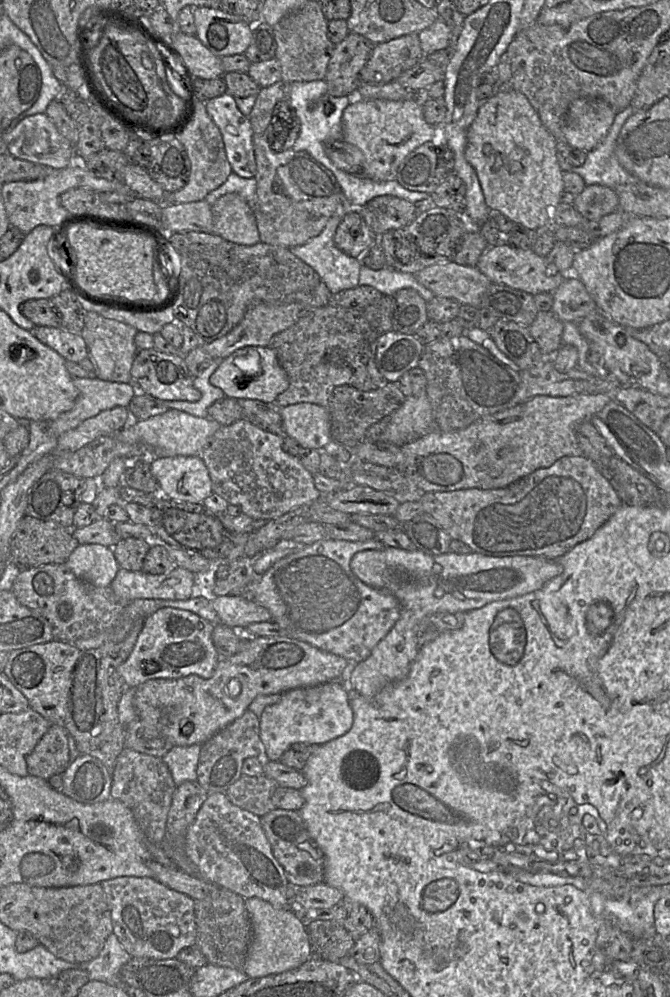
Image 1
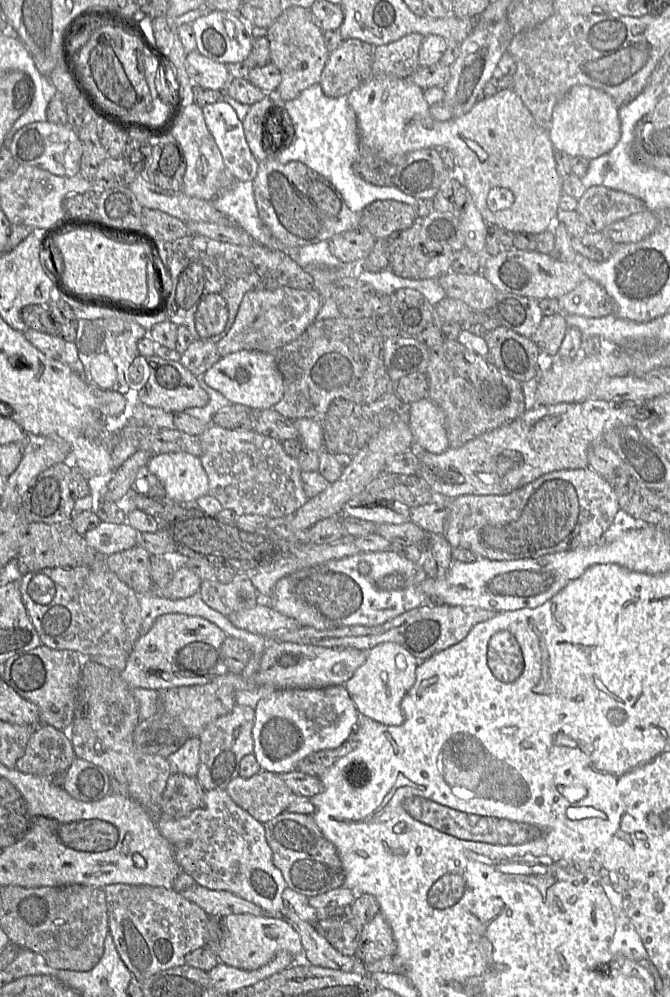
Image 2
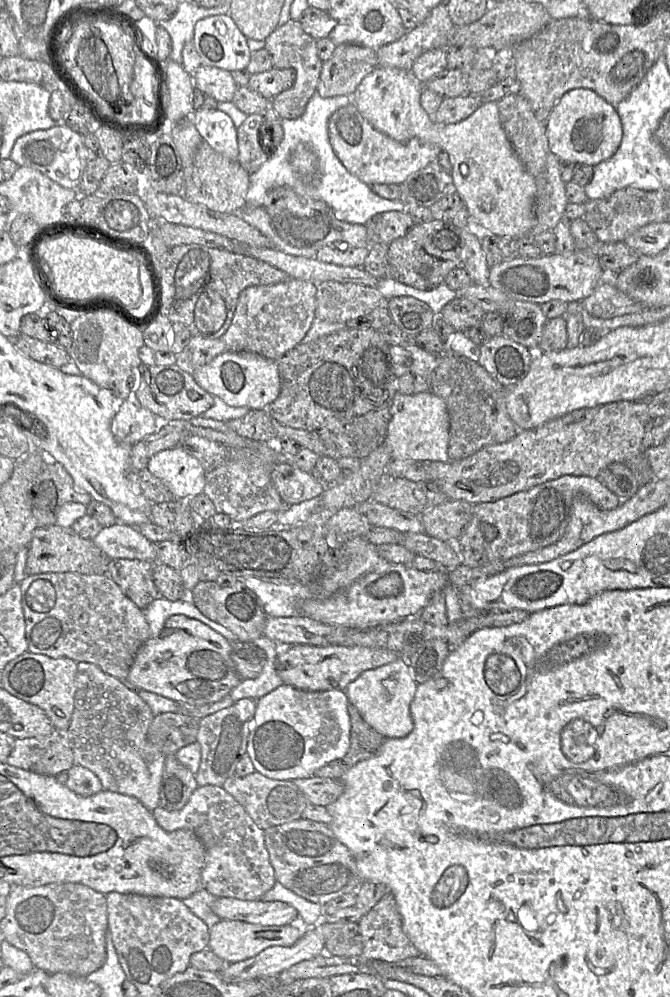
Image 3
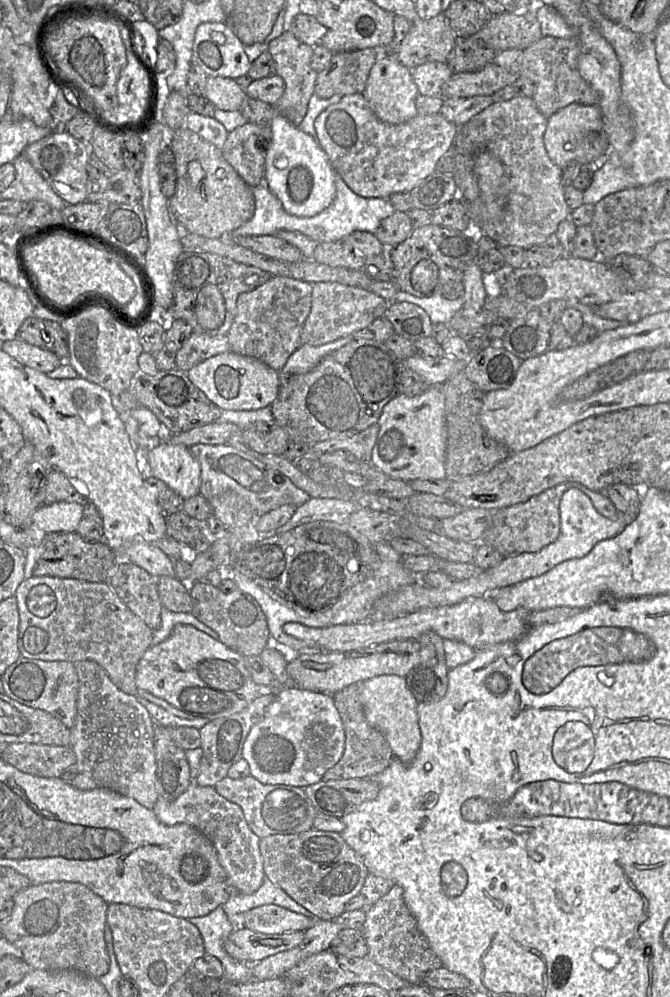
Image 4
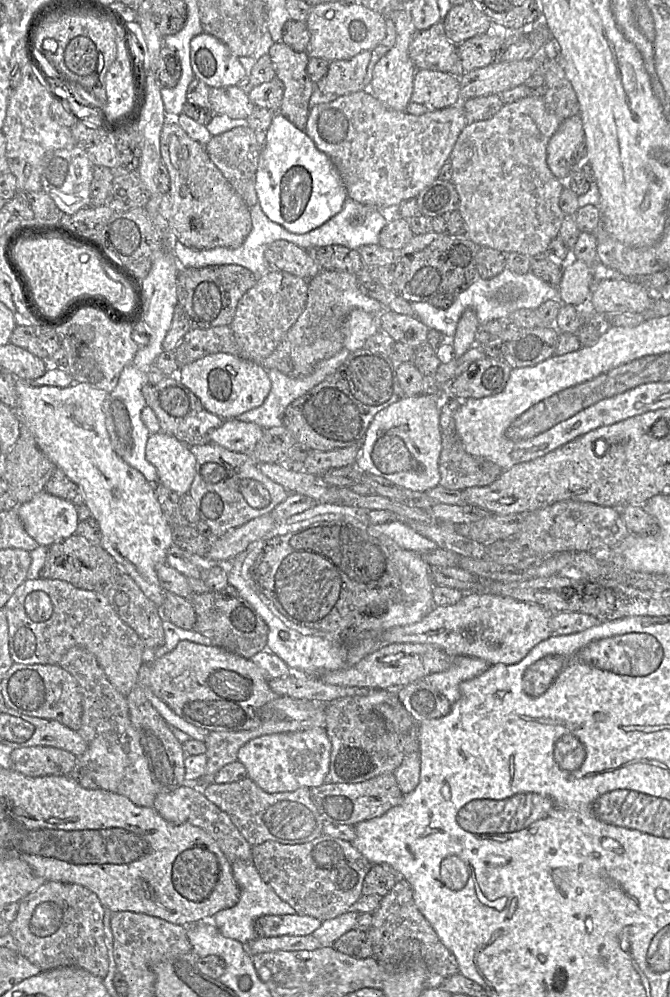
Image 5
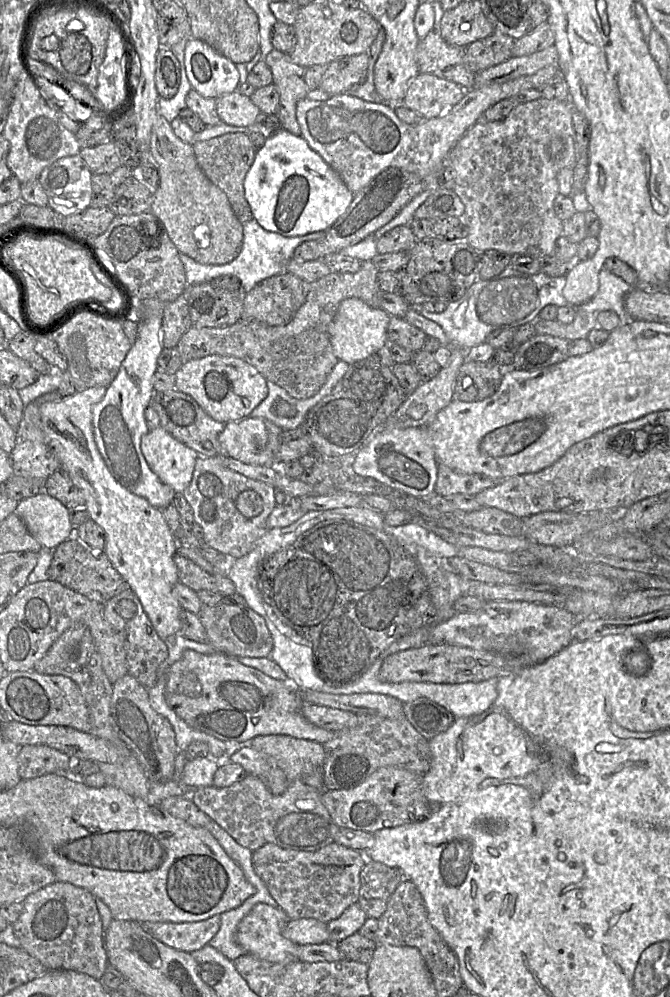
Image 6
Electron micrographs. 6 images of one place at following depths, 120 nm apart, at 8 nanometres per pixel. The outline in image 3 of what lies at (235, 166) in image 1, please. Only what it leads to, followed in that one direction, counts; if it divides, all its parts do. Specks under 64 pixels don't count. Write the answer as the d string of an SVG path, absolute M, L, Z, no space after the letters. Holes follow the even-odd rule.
M218 109L197 110L192 121L203 141L226 158L237 160L237 128L227 114Z

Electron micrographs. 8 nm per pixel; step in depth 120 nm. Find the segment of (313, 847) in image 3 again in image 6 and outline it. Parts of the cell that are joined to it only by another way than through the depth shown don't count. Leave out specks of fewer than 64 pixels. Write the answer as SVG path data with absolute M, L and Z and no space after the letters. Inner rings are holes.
M335 841L313 852L284 849L267 843L253 851L252 863L271 896L290 920L314 918L328 923L360 900L360 872L367 858L364 852Z

